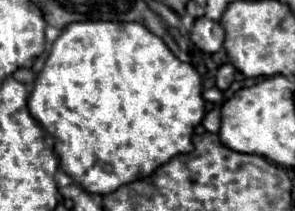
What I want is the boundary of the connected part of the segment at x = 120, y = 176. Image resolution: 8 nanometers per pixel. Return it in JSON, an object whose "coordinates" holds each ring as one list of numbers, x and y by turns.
{"coordinates":[[80,21,80,23,70,23,64,27,62,35,54,41,52,51,46,59,44,69,38,73,34,81,34,89,28,97,28,111,32,111,32,117,56,139,54,149,60,159,62,171,66,171,76,183,80,183,88,193,112,193,124,183,132,183,140,177,152,175,162,163,172,159,174,155,180,153,190,153,192,147,192,133,194,127,204,119,204,99,202,99,202,79,198,71,190,63,182,63,168,47,166,43,152,35,144,25,140,23,108,23,108,21]]}

